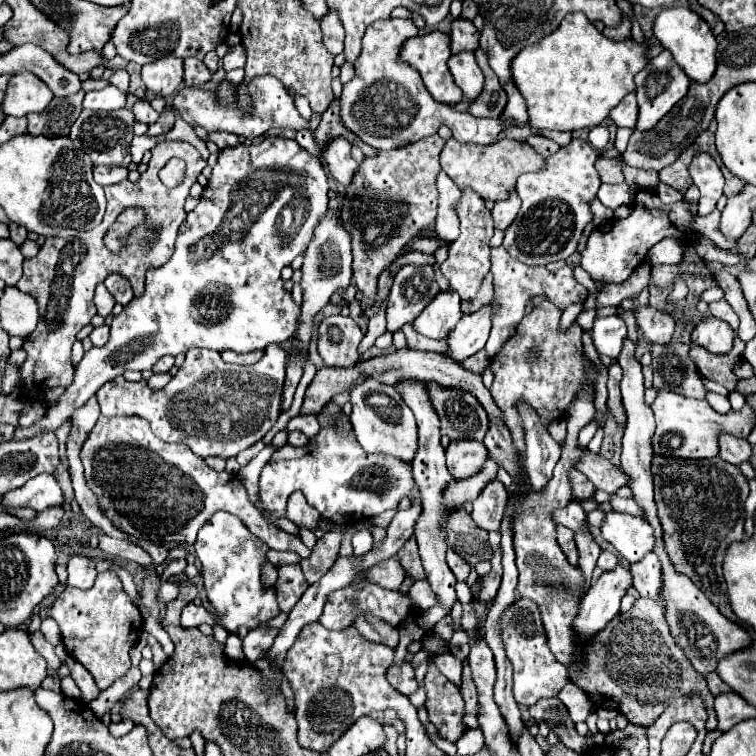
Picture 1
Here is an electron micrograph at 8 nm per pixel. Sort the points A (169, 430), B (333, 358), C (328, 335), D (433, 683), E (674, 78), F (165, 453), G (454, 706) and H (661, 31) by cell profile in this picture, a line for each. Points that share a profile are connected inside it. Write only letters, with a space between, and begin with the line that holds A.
A
B C
D G
E
F
H

